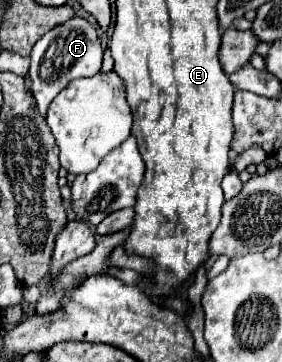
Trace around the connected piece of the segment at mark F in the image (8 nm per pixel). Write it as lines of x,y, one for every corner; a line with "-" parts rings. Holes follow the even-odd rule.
80,17
70,19
68,23
62,23
60,27
54,27
52,31
48,31
32,49
30,53
32,65
30,65
30,91
38,103
38,109
42,115
46,115
46,109
50,105
50,101
72,81
78,77
92,77
96,73
100,73
102,67
102,47
98,41
98,33
96,29
-
48,61
48,69
40,71
42,63

